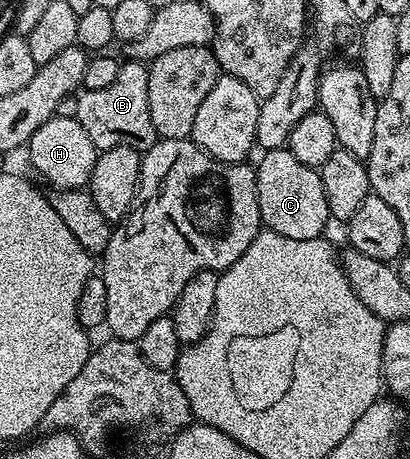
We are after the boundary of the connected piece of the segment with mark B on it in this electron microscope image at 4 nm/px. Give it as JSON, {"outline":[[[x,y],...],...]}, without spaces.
{"outline":[[[135,60],[120,62],[118,76],[106,88],[84,90],[78,97],[76,118],[86,128],[86,136],[97,151],[129,146],[138,151],[149,150],[158,140],[154,120],[150,120],[148,99],[148,66]]]}

